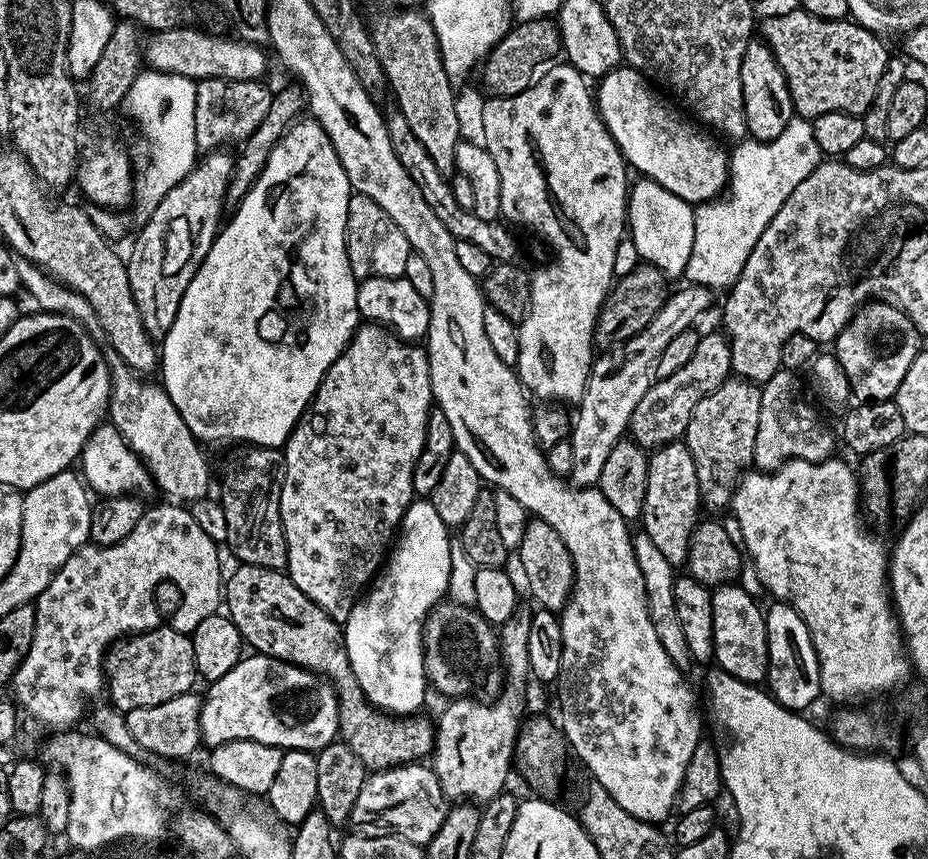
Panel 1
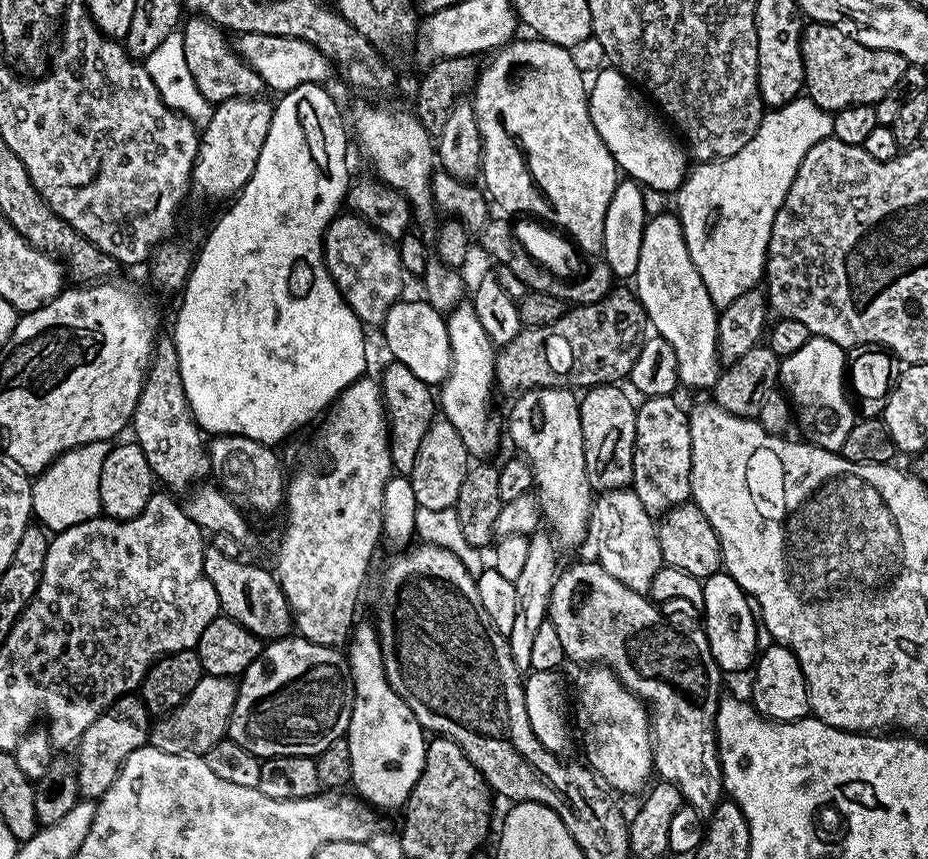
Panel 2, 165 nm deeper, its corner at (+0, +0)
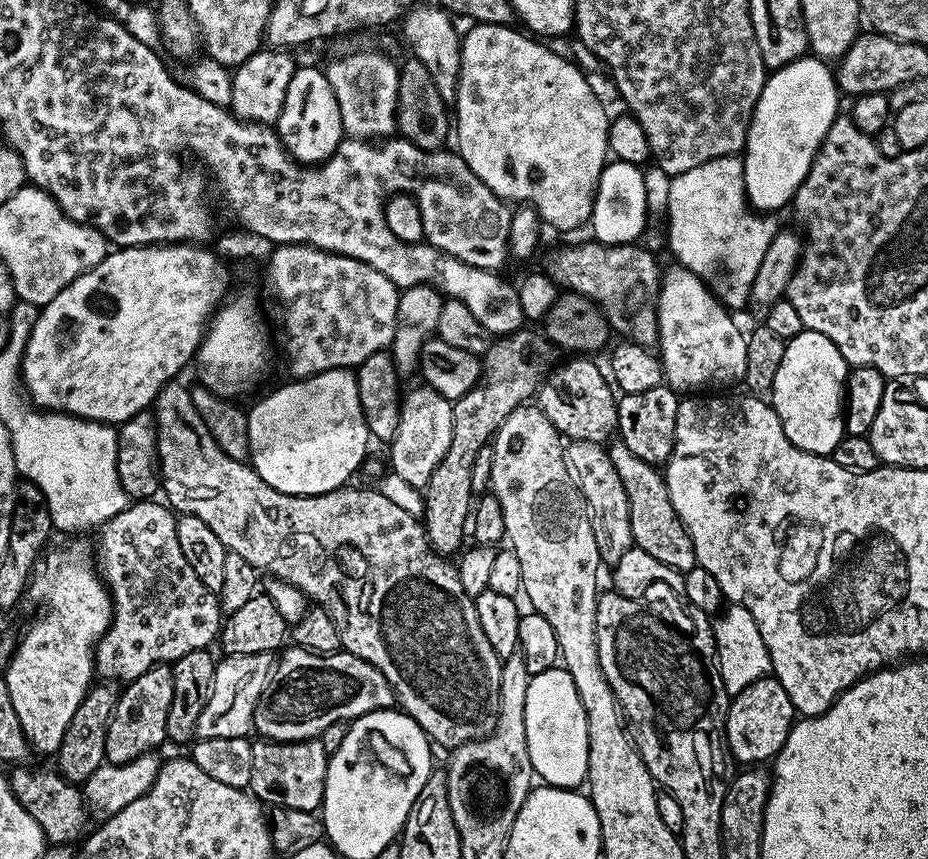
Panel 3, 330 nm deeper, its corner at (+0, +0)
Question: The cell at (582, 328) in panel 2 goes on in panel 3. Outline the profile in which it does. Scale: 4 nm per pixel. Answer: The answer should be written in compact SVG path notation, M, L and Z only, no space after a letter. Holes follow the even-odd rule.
M528 331L514 332L492 343L482 357L480 381L453 403L450 447L442 462L438 462L434 474L430 474L430 482L422 489L424 534L432 548L445 558L451 557L451 552L459 553L464 536L466 540L466 529L474 507L471 470L478 450L489 444L515 408L527 405L535 397L550 371L548 363L554 353L553 345L543 335L535 336Z

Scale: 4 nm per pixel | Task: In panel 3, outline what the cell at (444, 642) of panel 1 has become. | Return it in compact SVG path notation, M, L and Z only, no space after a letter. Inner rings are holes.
M180 383L165 384L154 401L156 449L160 458L160 483L162 496L168 507L186 516L202 518L202 522L206 522L206 526L210 526L210 530L214 530L214 534L218 534L221 548L239 554L241 558L246 558L246 562L250 562L250 566L254 566L257 573L276 577L282 582L289 583L290 586L297 587L298 590L304 592L313 605L323 608L338 630L340 648L370 662L370 666L374 666L385 675L387 682L393 688L395 703L406 715L414 718L414 722L418 722L418 726L428 735L429 741L433 745L441 744L442 747L448 748L447 750L455 750L461 744L468 744L472 740L478 740L480 737L488 735L494 727L496 700L500 697L502 661L498 654L494 654L494 646L490 646L489 640L486 639L486 633L482 631L482 622L478 622L475 599L468 596L466 590L462 590L462 582L456 573L457 565L449 562L432 548L424 534L423 523L415 515L406 513L396 503L390 502L376 486L364 486L368 488L343 486L332 489L328 493L318 493L317 496L291 496L274 490L274 486L270 486L252 469L251 463L230 458L230 454L222 454L218 442L214 442L214 438L210 438L210 430L206 430L206 422L202 422L202 418L194 410L192 388Z

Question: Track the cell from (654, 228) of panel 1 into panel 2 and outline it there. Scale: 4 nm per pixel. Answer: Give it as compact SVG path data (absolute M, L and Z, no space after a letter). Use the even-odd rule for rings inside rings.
M674 214L656 215L645 223L634 283L647 323L656 327L653 328L655 335L674 346L681 385L685 389L711 390L722 371L718 309L686 250L686 238L680 220Z

